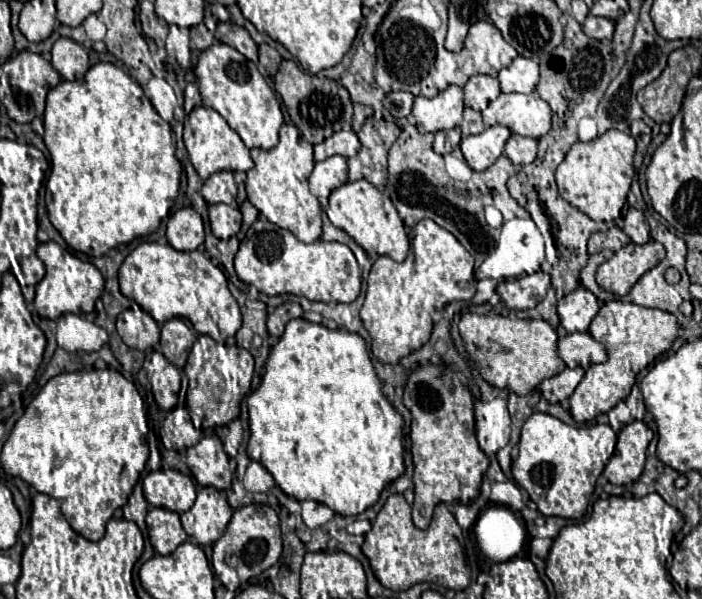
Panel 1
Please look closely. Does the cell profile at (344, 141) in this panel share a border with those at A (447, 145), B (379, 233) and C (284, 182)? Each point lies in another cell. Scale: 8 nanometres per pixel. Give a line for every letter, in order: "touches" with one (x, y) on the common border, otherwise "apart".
A: apart
B: apart
C: touches (313, 154)

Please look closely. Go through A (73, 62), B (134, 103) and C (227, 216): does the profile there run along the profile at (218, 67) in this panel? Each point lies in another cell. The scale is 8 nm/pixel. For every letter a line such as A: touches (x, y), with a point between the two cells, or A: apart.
A: apart
B: apart
C: apart

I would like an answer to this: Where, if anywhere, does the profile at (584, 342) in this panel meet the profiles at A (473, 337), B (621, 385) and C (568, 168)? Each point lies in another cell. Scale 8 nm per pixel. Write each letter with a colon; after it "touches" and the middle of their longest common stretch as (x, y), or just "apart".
A: touches (558, 351)
B: touches (602, 346)
C: apart

